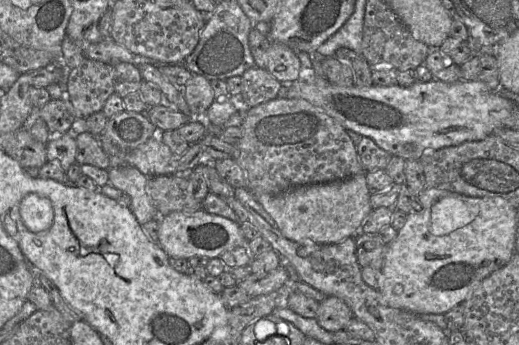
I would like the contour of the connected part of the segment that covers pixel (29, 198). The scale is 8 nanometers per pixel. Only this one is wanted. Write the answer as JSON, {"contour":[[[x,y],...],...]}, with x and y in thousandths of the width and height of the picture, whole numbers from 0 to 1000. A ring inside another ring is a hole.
{"contour":[[[58,559],[40,580],[37,614],[48,658],[66,675],[92,664],[102,641],[96,580],[71,559]]]}

